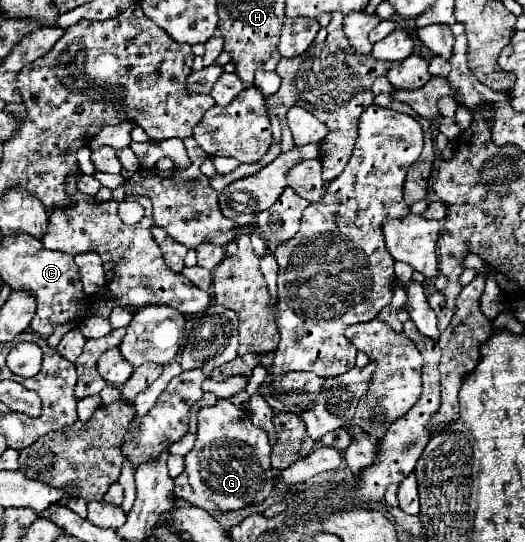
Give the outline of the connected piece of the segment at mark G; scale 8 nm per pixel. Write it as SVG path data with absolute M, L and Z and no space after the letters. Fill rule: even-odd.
M220 398L216 406L198 412L196 446L186 454L186 468L174 480L174 494L198 508L212 512L242 510L264 502L274 490L274 470L270 468L268 434L256 428L248 414L232 402Z

